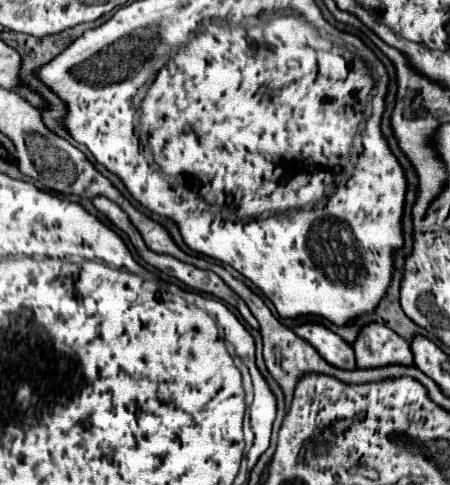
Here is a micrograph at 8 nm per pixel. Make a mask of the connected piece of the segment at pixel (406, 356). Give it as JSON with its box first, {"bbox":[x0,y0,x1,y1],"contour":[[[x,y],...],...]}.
{"bbox":[354,323,414,369],"contour":[[[380,323],[364,327],[358,341],[354,343],[354,351],[360,369],[386,367],[386,365],[404,365],[404,367],[414,365],[410,343]]]}

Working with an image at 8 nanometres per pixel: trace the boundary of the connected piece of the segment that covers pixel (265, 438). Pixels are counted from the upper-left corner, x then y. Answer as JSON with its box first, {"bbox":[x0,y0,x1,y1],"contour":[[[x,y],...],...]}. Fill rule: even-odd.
{"bbox":[246,353,276,463],"contour":[[[254,353],[254,363],[250,363],[250,367],[248,367],[248,369],[250,369],[252,385],[254,385],[254,399],[252,399],[252,405],[250,405],[250,427],[252,427],[252,433],[254,433],[254,443],[252,443],[252,447],[250,447],[250,449],[248,449],[248,453],[246,453],[246,459],[248,459],[248,463],[256,463],[256,461],[258,461],[258,457],[260,457],[260,455],[262,455],[262,453],[264,453],[264,451],[266,451],[266,449],[268,449],[268,443],[270,443],[270,431],[272,431],[274,417],[276,417],[276,399],[274,399],[274,395],[272,395],[272,391],[270,391],[270,387],[268,387],[268,383],[266,383],[266,379],[264,379],[264,377],[262,377],[262,373],[260,373],[256,363],[255,363],[255,353]]]}

